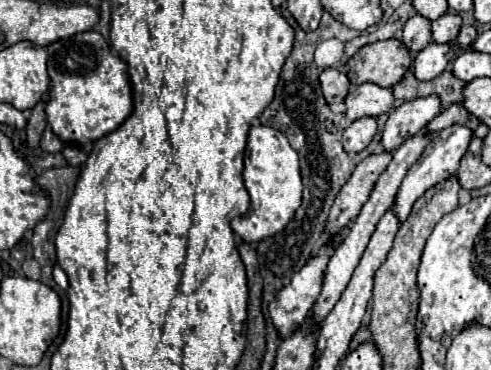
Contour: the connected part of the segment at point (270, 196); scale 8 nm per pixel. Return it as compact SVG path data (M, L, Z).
M251 126L247 150L245 150L245 186L251 196L251 208L245 216L239 216L231 222L233 232L237 232L245 242L259 242L281 232L295 210L301 206L301 174L299 174L299 156L289 146L289 140L271 126Z

